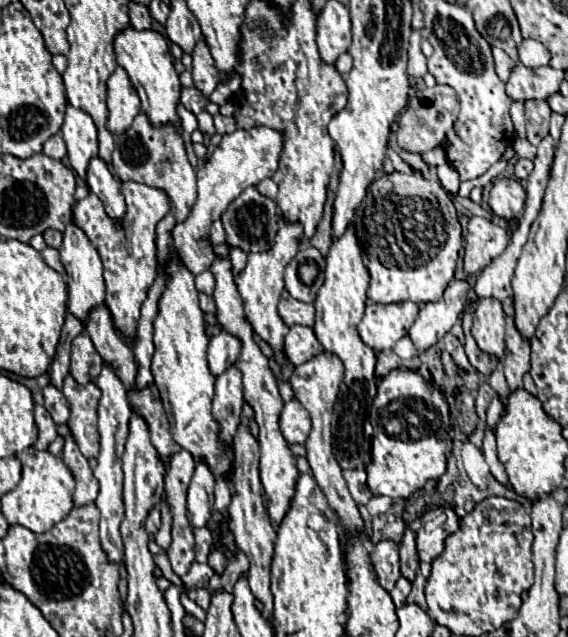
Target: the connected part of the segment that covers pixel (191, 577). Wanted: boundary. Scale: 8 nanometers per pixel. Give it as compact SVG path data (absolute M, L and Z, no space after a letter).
M194 561L192 567L190 567L190 571L186 575L182 575L180 579L182 579L182 585L186 589L200 589L200 587L208 585L208 581L210 581L212 575L214 575L214 571L212 571L212 567L208 563Z

